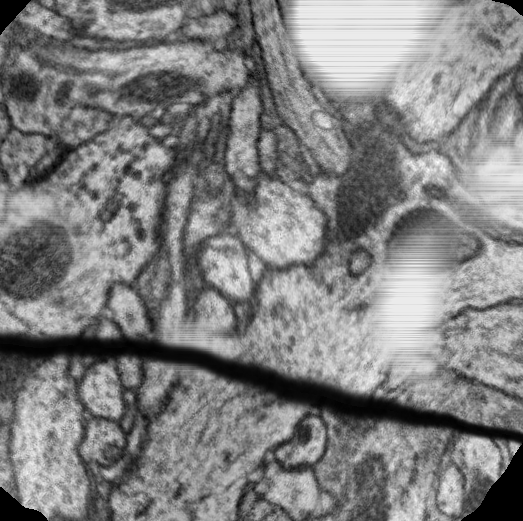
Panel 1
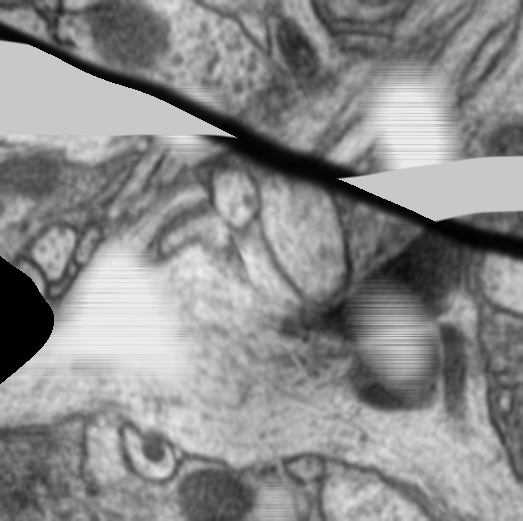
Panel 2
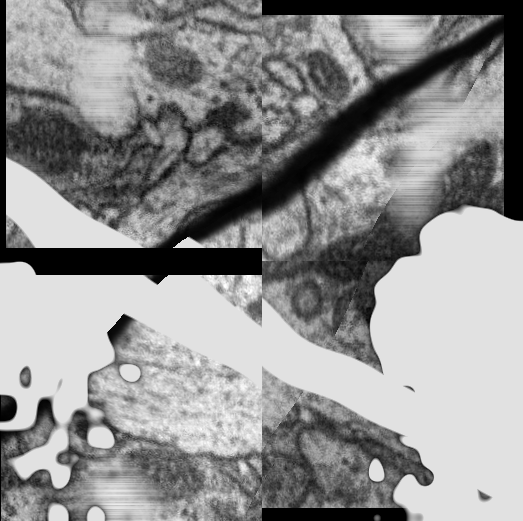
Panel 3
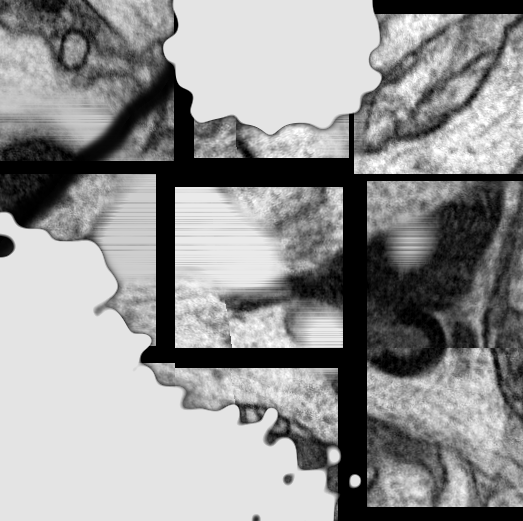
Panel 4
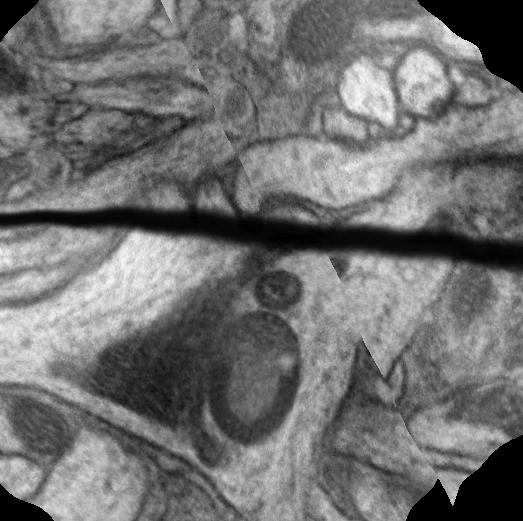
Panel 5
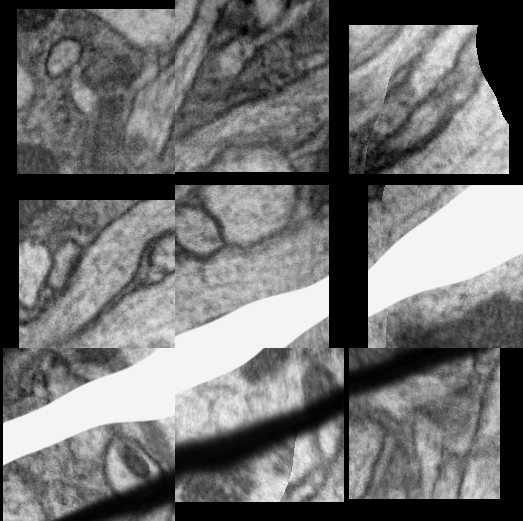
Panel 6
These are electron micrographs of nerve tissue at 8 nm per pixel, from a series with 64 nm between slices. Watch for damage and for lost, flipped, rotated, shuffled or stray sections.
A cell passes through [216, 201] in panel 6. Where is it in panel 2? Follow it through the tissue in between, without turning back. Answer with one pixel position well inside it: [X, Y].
[299, 214]

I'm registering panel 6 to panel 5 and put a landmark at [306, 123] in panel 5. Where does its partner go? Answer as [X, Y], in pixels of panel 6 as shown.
[90, 231]

